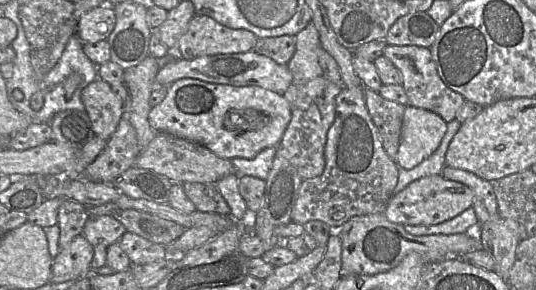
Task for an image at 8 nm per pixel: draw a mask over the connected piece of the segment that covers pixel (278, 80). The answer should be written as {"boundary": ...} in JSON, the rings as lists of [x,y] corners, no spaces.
{"boundary":[[[254,51],[217,54],[183,59],[181,57],[161,65],[157,75],[158,85],[168,86],[176,80],[192,78],[215,84],[226,84],[236,87],[258,86],[280,94],[288,89],[292,82],[292,73],[287,65],[278,64],[271,58]]]}

